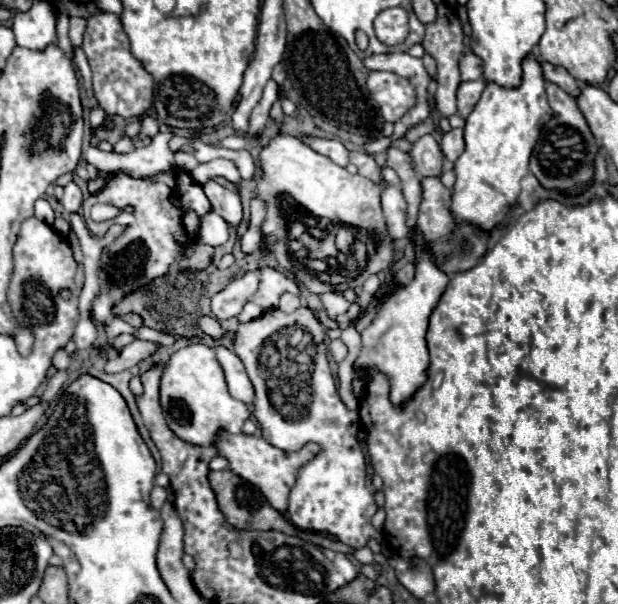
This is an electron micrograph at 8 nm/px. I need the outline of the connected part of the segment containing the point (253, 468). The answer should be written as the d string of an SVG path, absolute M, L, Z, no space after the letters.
M220 432L214 444L218 448L218 454L230 462L230 470L248 480L250 484L254 484L256 488L260 488L260 492L266 496L266 500L270 500L270 504L274 504L274 508L278 508L278 512L286 512L288 494L296 482L300 468L320 452L318 444L314 442L304 444L298 452L284 452L280 448L274 448L264 438L246 436L246 434L228 434L228 432Z

